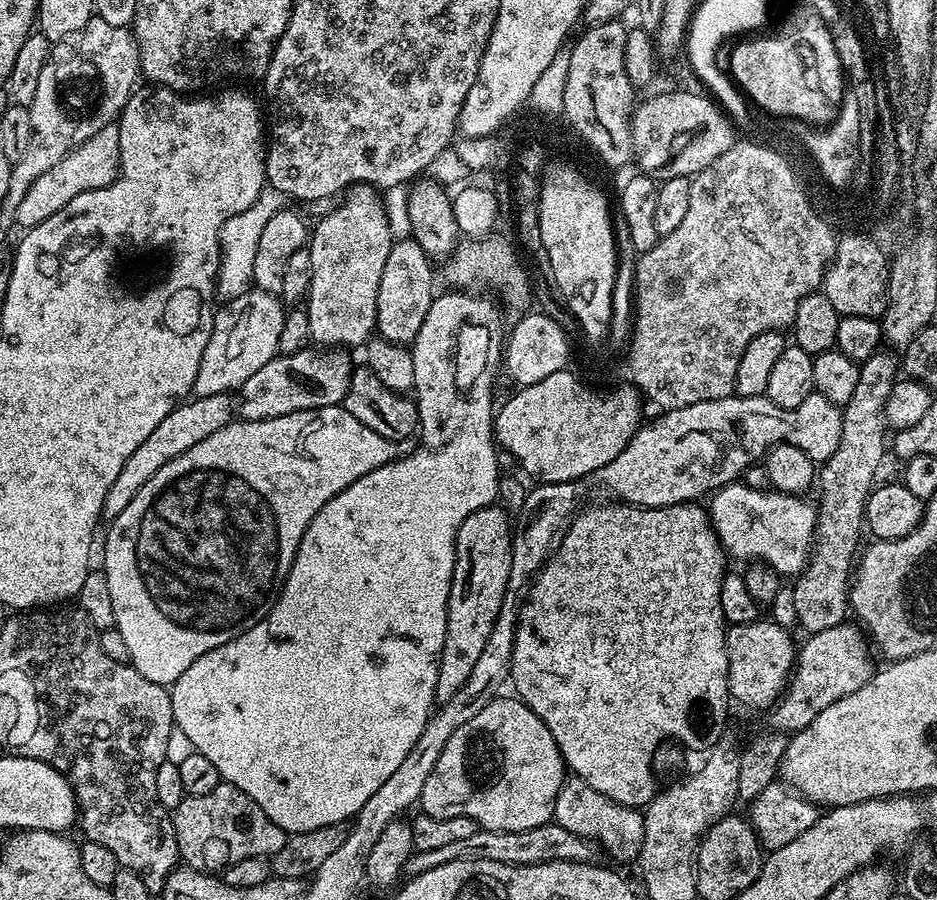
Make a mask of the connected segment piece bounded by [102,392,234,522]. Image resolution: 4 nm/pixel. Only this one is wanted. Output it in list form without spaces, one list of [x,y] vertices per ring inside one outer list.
[[[219,392],[201,396],[199,399],[188,398],[177,403],[172,412],[166,414],[166,418],[158,422],[158,426],[154,426],[146,442],[142,442],[142,446],[138,446],[138,450],[134,450],[134,454],[126,458],[126,466],[122,466],[118,478],[114,478],[114,486],[106,490],[106,502],[102,502],[103,519],[110,522],[118,518],[118,514],[122,514],[126,506],[130,506],[130,498],[134,498],[134,494],[142,490],[142,486],[146,486],[146,482],[150,482],[150,478],[154,478],[154,474],[162,470],[162,466],[166,466],[166,462],[178,458],[186,450],[190,450],[190,446],[198,446],[202,438],[210,438],[210,434],[222,430],[222,426],[231,424],[233,419],[234,396],[232,392]]]

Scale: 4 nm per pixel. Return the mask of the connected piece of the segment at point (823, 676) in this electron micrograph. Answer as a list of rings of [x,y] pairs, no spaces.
[[[845,622],[830,630],[811,633],[808,641],[799,645],[796,663],[792,669],[790,683],[780,699],[767,709],[767,727],[781,734],[795,734],[802,731],[826,706],[834,706],[846,694],[862,690],[870,682],[874,665],[868,657],[870,644],[865,633],[855,623]]]

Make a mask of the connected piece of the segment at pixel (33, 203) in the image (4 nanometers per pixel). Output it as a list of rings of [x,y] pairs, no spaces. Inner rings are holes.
[[[115,123],[106,124],[98,134],[94,134],[86,142],[82,142],[58,166],[50,166],[30,190],[26,190],[26,198],[18,205],[16,224],[25,229],[35,228],[37,224],[46,222],[46,218],[54,218],[66,202],[78,198],[78,194],[86,194],[90,190],[105,188],[111,180],[116,179],[120,170],[120,151],[118,150],[119,127]]]

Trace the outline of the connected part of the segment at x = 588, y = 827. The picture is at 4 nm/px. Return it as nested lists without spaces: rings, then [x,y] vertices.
[[[577,776],[569,777],[560,788],[553,819],[572,834],[594,840],[607,855],[609,853],[620,862],[633,863],[639,857],[645,840],[644,816],[639,809],[606,798],[599,787]]]

